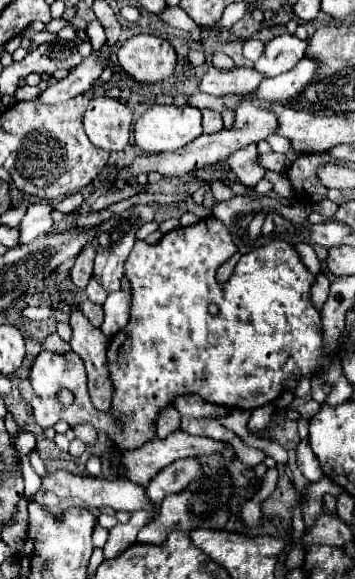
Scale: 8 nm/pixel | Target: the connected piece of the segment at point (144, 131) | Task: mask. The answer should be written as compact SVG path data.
M157 104L151 106L137 122L133 128L135 144L145 150L147 154L151 152L169 152L177 150L191 140L195 140L201 134L201 110L195 106L175 106L175 104Z

